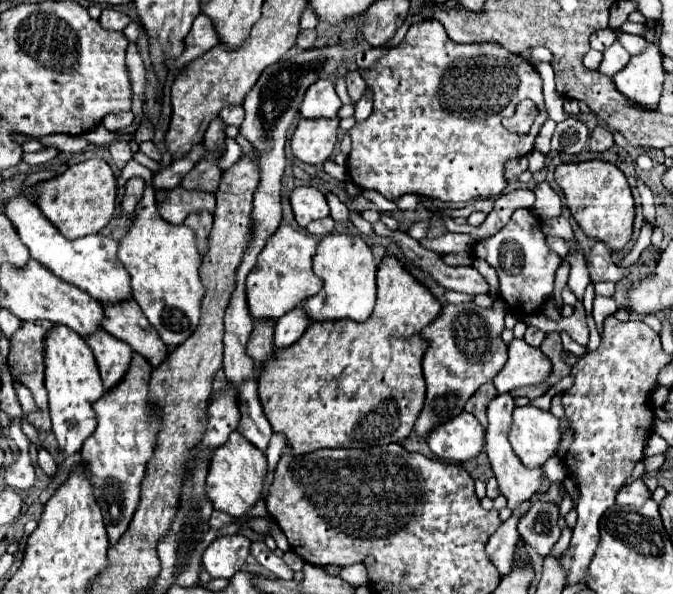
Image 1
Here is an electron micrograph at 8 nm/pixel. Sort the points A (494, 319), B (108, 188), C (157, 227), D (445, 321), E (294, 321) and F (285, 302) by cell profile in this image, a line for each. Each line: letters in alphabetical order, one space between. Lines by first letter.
A D
B
C
E
F

